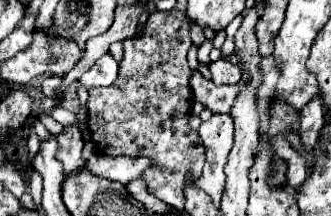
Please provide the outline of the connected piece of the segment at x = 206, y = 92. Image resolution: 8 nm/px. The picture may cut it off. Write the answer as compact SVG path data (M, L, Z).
M235 53L230 55L229 61L242 70L241 83L237 83L237 85L217 86L211 80L205 79L198 70L191 72L189 86L192 97L195 97L196 102L203 103L207 109L211 109L213 113L229 113L237 91L247 84L249 78L249 72L243 70L239 65Z

